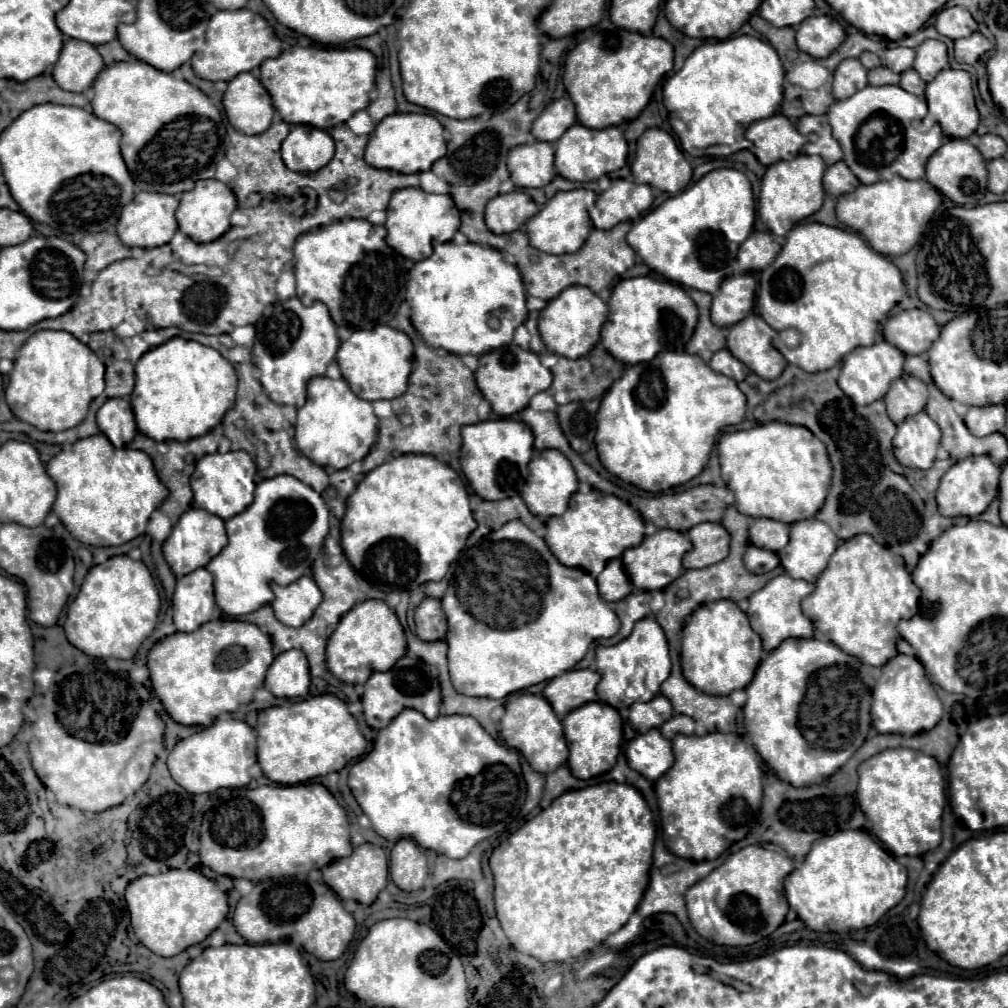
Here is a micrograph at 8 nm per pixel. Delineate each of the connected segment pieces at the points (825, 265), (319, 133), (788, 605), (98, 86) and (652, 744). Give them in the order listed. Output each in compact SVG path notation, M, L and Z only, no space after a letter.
M798 223L786 237L786 243L778 257L760 273L760 291L756 299L758 315L772 325L774 331L796 329L800 333L798 347L786 347L778 339L774 347L786 357L788 363L798 365L808 373L826 371L840 363L852 347L872 345L880 321L902 299L902 273L878 251L872 251L868 243L852 231L828 227L822 223Z
M296 125L282 141L282 161L290 171L312 173L324 167L334 155L334 141L328 131Z
M778 575L772 581L768 581L760 591L750 595L750 607L746 611L752 629L760 635L764 651L776 649L784 639L788 637L812 637L814 625L812 621L802 613L800 601L814 591L814 583L792 579L790 575Z
M124 61L114 63L112 67L104 67L94 81L94 99L92 99L94 115L116 125L122 131L120 149L124 163L142 191L158 191L158 193L184 193L194 187L196 179L212 177L204 173L218 151L218 123L222 119L220 111L210 103L210 99L194 85L184 79L176 79L172 73L164 73L144 61Z
M652 729L628 743L626 759L634 771L648 781L656 781L668 767L672 767L672 743L664 739L658 729Z

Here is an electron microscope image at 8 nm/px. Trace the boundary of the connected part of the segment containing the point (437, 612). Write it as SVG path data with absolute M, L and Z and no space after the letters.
M426 597L418 605L414 621L416 621L416 635L422 641L438 641L438 639L446 637L448 623L446 623L446 615L444 615L438 599Z

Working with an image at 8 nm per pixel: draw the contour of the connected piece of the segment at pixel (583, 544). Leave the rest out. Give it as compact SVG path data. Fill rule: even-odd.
M600 491L576 493L570 499L568 511L546 521L546 543L556 559L566 567L576 567L594 577L604 569L606 561L620 557L628 547L636 547L644 539L644 521L636 509L614 495Z

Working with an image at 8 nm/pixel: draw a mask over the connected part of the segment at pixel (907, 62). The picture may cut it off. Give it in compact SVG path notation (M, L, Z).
M896 47L896 49L886 49L884 51L884 59L882 59L882 65L896 71L896 73L902 73L906 69L912 67L914 63L914 57L916 57L916 51L910 49L910 47Z

